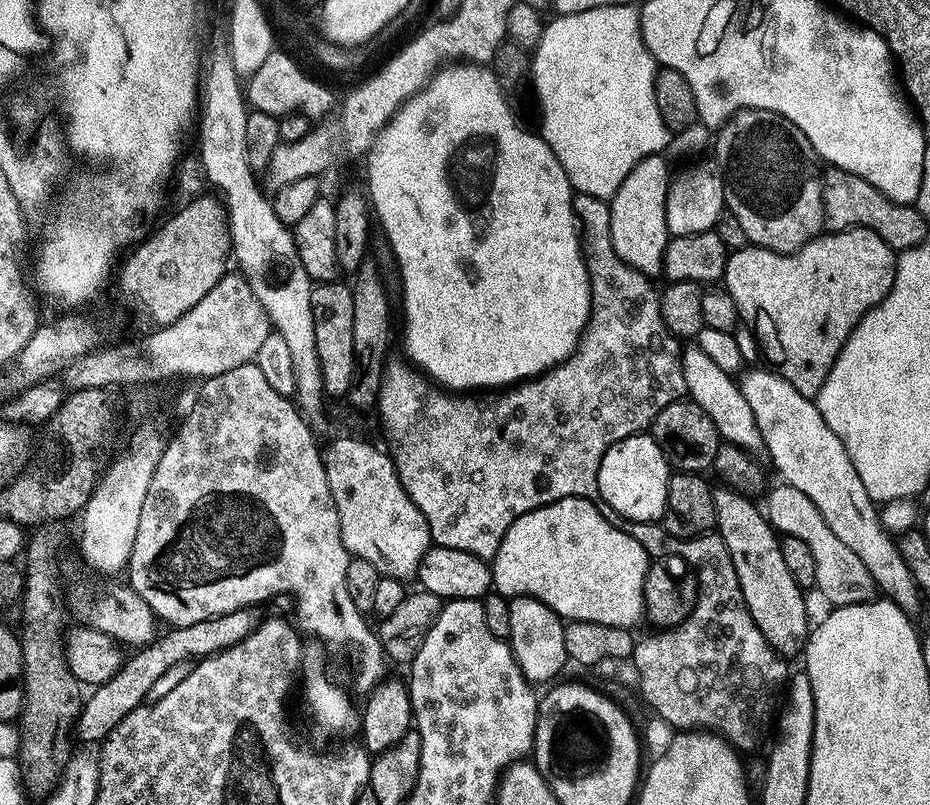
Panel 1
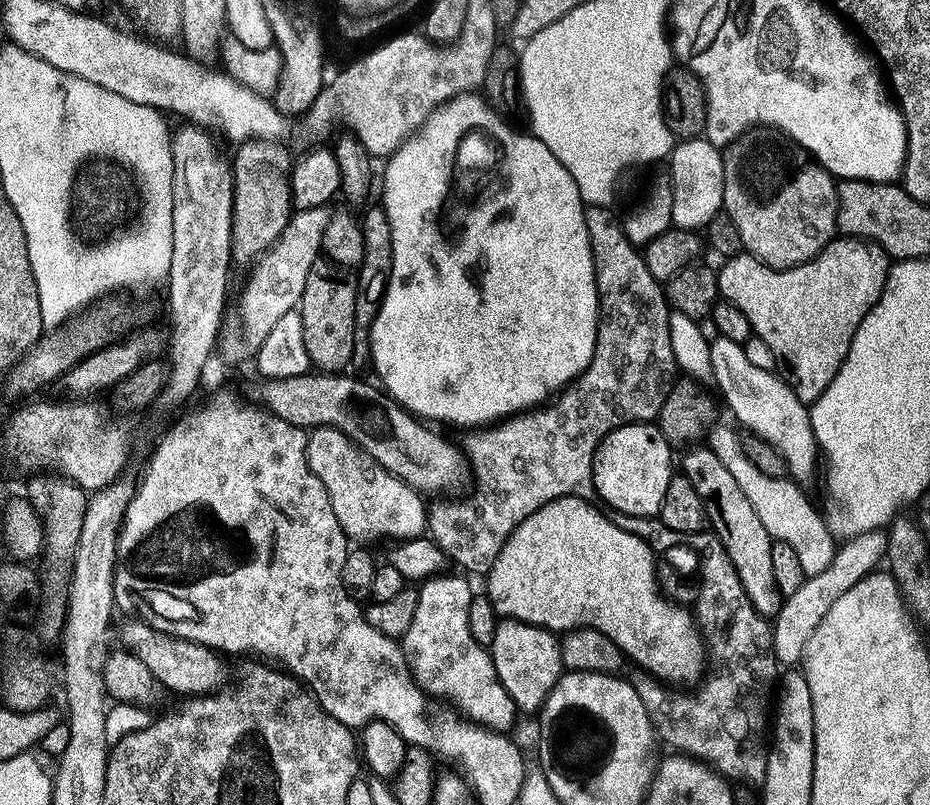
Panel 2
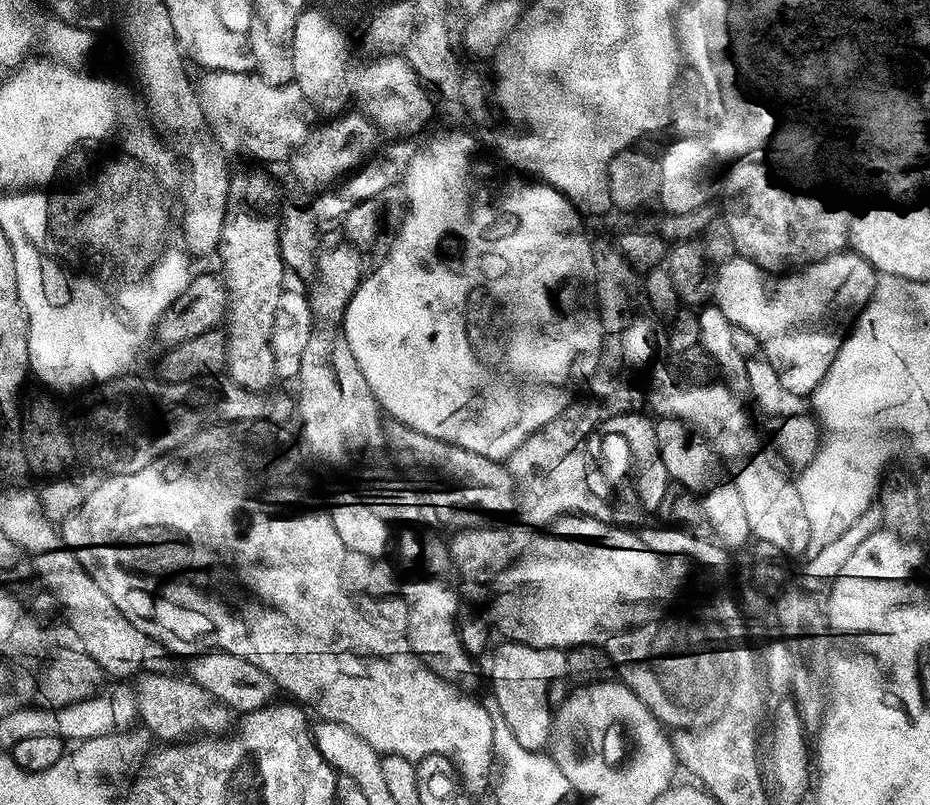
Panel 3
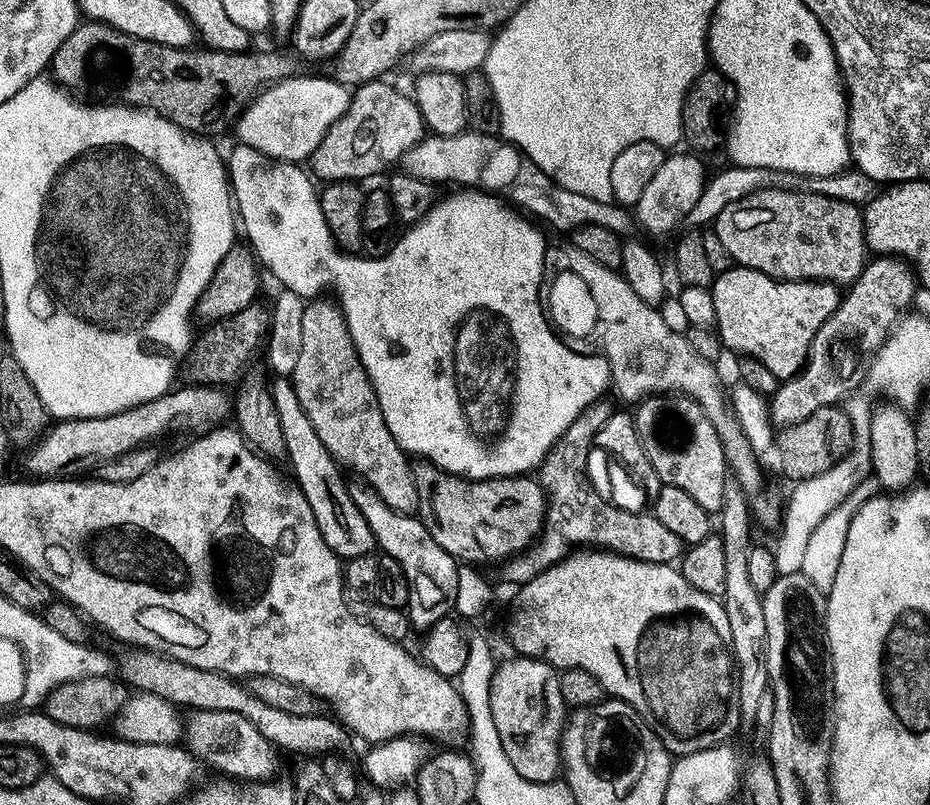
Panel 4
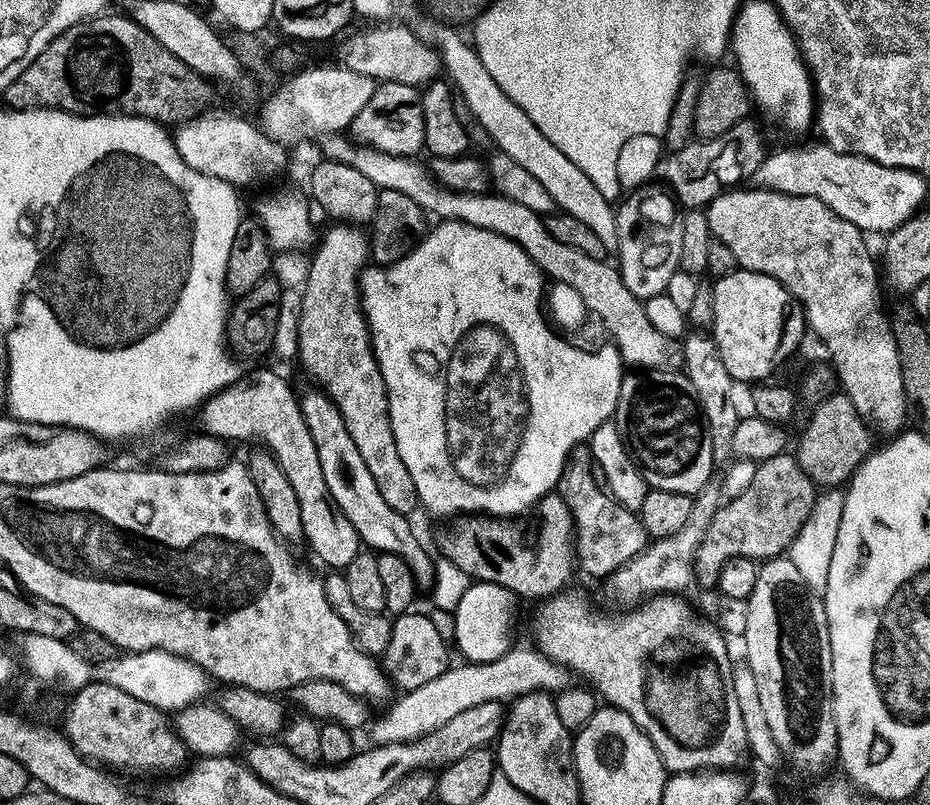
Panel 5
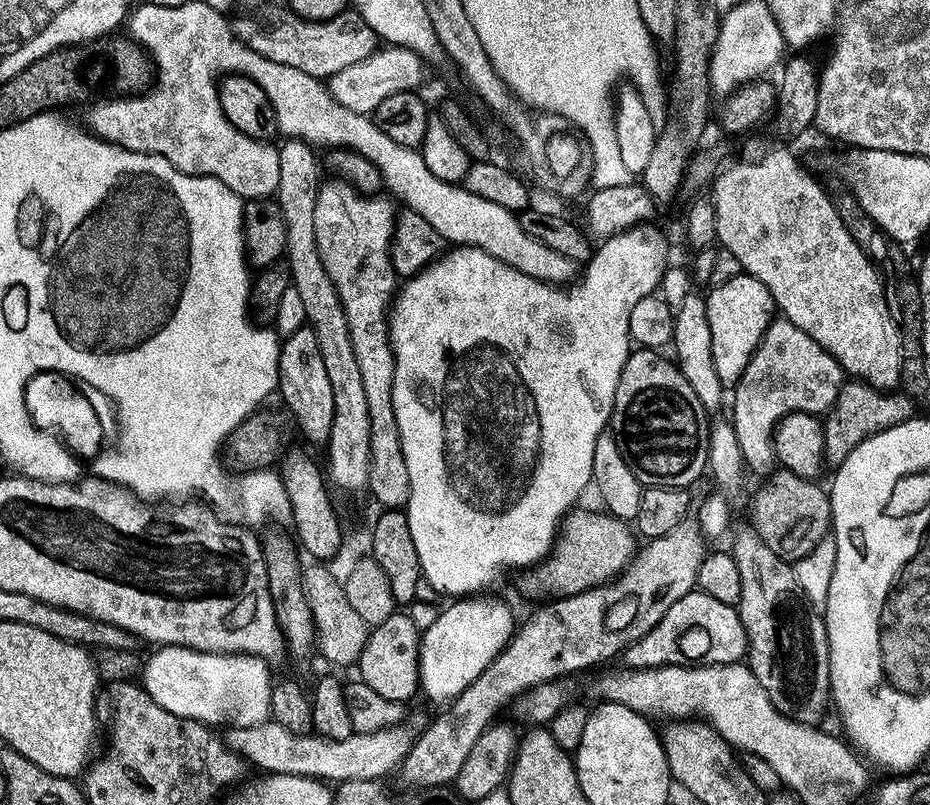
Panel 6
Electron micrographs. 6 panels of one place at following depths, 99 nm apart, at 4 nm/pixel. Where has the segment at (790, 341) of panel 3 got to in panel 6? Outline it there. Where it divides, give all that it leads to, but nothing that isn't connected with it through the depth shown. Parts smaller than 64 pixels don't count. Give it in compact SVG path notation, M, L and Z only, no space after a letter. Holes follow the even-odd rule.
M741 274L715 285L706 296L704 309L710 324L710 342L714 354L714 370L726 386L734 386L746 370L750 358L756 353L764 331L774 316L774 301L770 290L758 278Z

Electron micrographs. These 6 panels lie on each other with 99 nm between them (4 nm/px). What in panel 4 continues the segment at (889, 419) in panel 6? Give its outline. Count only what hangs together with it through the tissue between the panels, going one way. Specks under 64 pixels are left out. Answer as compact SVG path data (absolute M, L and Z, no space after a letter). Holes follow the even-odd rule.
M833 406L814 410L810 418L802 422L794 422L788 427L781 427L775 437L781 460L778 468L792 479L792 482L809 480L822 474L832 464L837 464L849 451L854 443L854 427L852 420L843 412L843 407Z

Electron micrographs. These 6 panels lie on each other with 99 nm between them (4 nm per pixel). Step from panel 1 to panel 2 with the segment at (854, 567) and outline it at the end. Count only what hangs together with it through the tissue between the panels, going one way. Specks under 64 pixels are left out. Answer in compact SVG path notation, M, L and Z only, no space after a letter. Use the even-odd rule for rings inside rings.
M718 424L708 430L707 447L711 448L714 454L718 454L722 466L730 470L730 475L734 482L738 482L742 494L746 494L750 506L754 506L754 514L758 514L762 526L766 526L772 533L773 541L786 542L798 554L799 565L802 566L805 577L822 574L832 562L834 537L828 531L825 519L820 518L815 506L808 501L803 492L804 488L794 479L779 480L770 478L770 474L762 474L762 470L758 470L758 466L754 466L746 458L740 445L741 433L735 432L728 424Z

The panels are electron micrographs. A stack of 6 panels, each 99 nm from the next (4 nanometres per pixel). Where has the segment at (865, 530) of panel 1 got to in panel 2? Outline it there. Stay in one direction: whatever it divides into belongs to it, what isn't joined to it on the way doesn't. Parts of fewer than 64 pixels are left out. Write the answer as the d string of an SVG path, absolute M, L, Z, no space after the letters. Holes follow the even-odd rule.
M718 335L710 343L710 364L711 364L711 379L718 386L721 396L724 398L727 406L730 408L733 416L746 428L749 433L761 437L764 441L770 442L779 453L782 454L785 469L791 479L797 483L804 484L805 481L813 474L816 464L818 468L818 459L820 456L819 448L816 445L816 439L813 434L811 411L807 405L787 384L785 379L773 371L758 368L752 365L747 357L743 345L732 342L722 335Z

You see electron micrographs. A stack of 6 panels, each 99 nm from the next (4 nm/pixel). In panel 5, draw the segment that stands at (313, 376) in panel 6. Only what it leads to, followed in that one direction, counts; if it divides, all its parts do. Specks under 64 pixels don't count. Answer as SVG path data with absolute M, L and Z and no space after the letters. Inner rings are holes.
M312 386L309 392L301 391L298 399L302 418L306 418L306 426L310 430L310 438L314 438L314 446L318 446L322 478L326 478L326 486L334 502L338 502L342 514L350 518L350 526L354 526L354 530L359 534L361 545L377 553L398 554L398 558L402 558L406 566L410 566L417 585L421 589L431 589L435 578L433 557L428 557L427 550L420 545L420 540L408 521L411 519L388 505L388 496L380 489L381 481L376 473L368 469L367 459L358 450L354 438L350 438L350 430L346 430L346 422L335 402L316 386Z

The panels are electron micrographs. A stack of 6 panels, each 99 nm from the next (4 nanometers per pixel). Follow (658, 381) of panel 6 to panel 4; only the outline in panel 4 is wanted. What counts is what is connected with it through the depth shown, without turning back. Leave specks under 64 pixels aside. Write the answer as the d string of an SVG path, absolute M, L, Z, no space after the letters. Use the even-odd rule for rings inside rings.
M657 394L641 399L633 423L636 435L652 464L661 485L678 486L698 502L709 514L719 513L723 502L723 486L728 475L724 443L711 415L697 400L683 394L663 396Z

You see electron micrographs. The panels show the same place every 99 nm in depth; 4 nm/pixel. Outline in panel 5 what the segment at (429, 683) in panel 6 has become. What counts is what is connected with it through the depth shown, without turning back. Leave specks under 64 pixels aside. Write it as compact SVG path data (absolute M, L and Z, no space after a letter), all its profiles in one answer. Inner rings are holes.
M475 581L464 592L457 608L452 612L454 618L454 638L459 650L469 663L496 661L509 651L512 640L514 617L518 614L519 597L508 587L496 583Z

